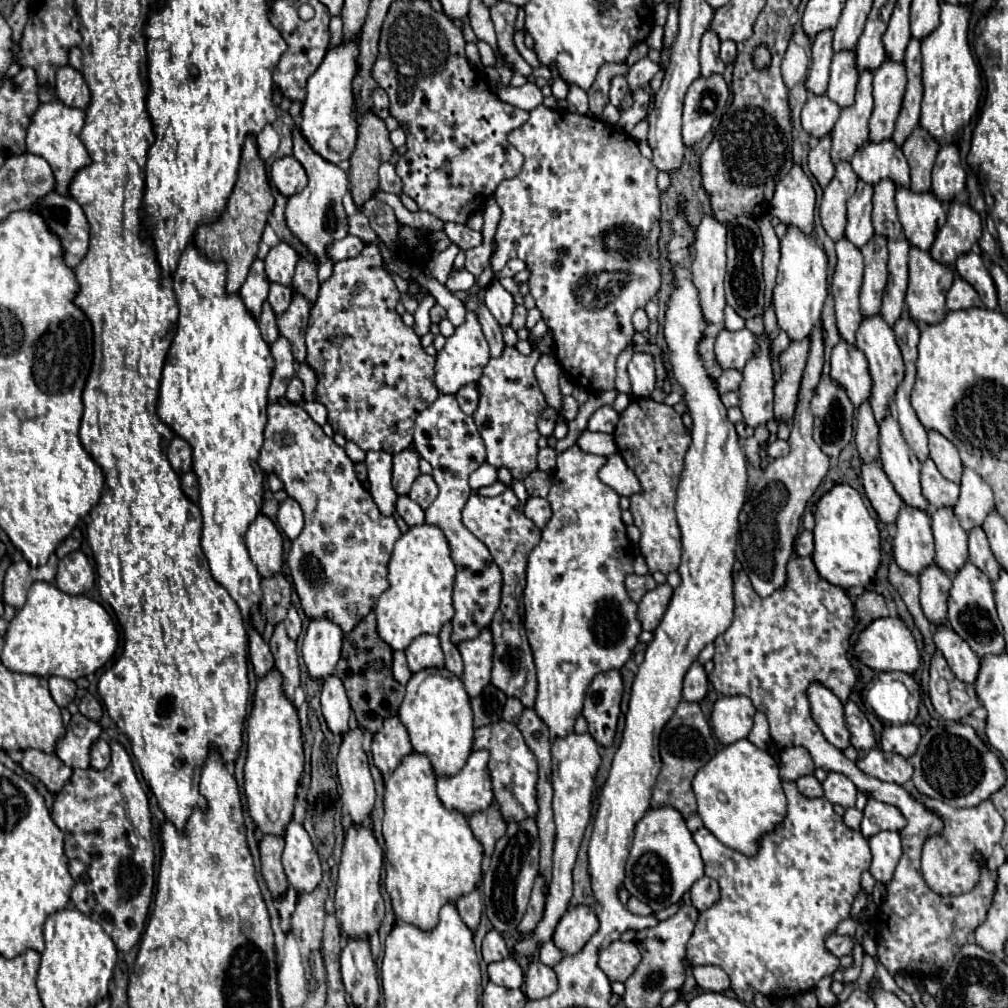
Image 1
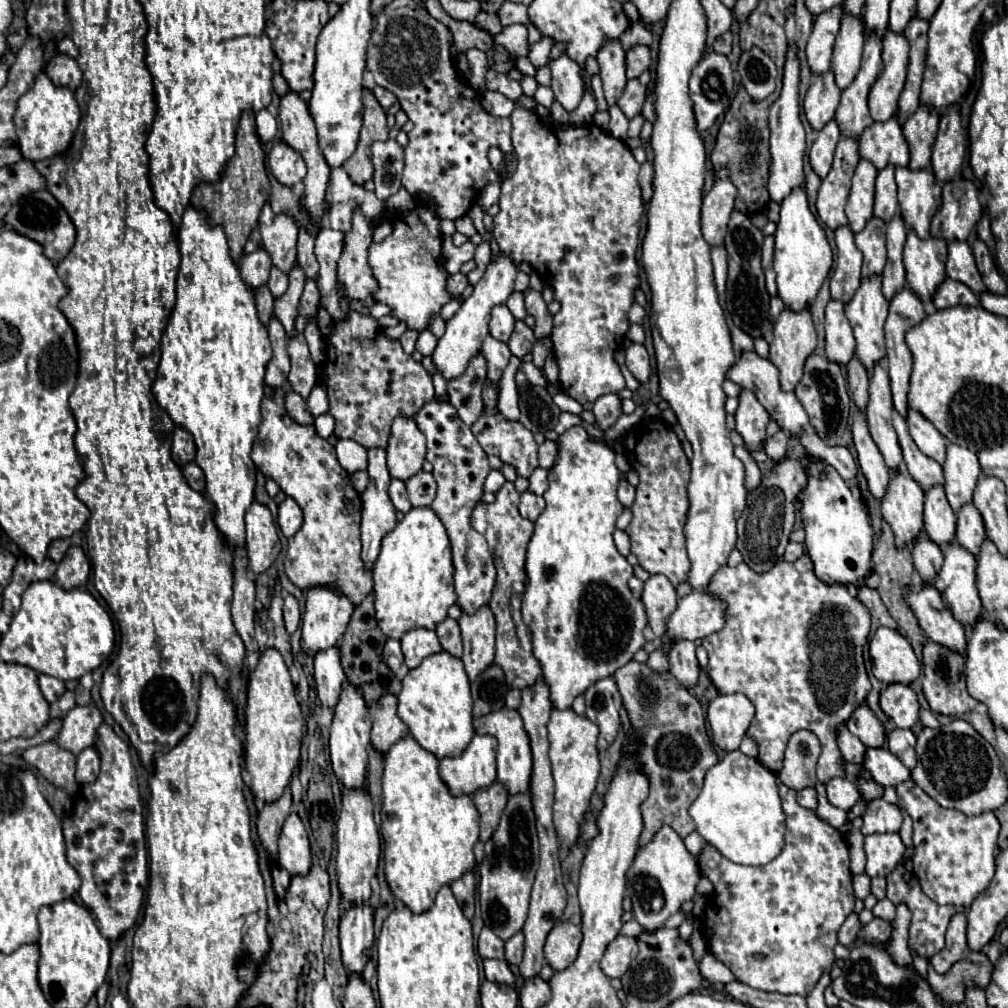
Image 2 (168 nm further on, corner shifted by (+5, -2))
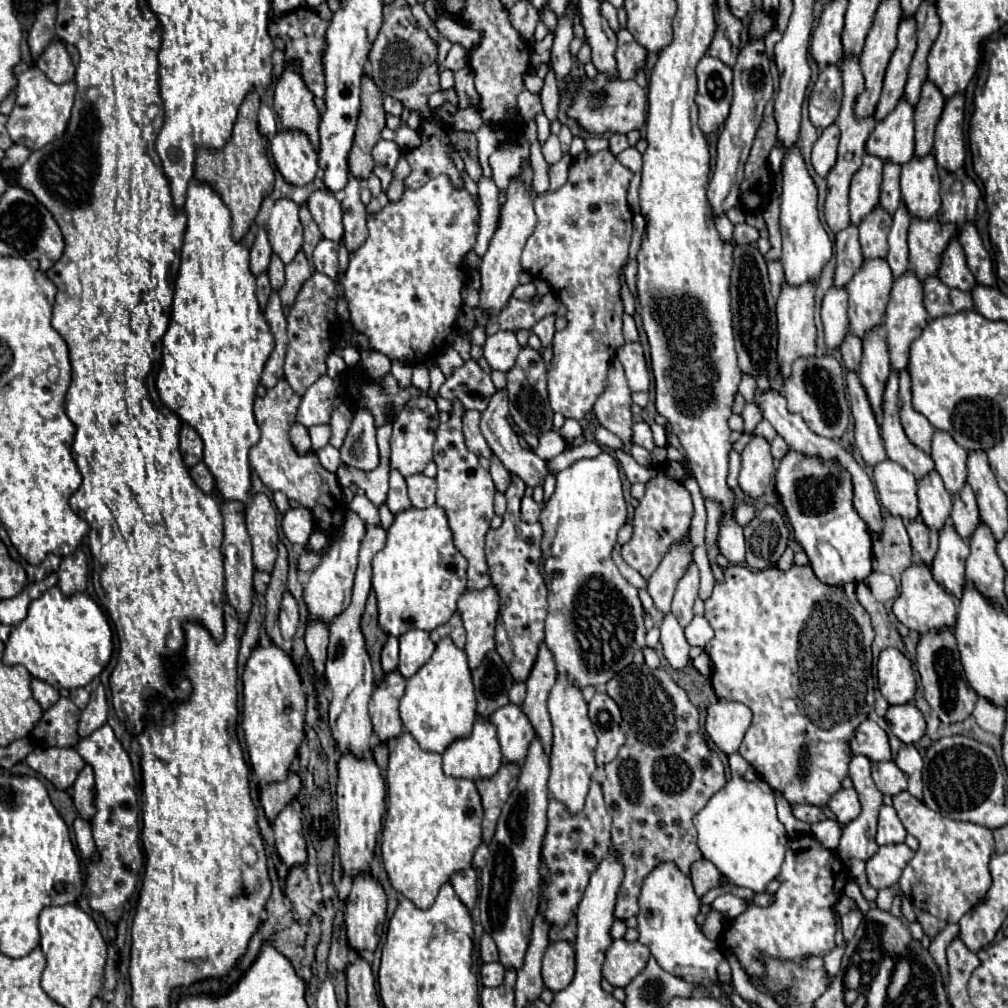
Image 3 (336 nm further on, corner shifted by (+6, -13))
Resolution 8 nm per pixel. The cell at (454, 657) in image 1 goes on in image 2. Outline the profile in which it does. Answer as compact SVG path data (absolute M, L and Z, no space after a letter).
M446 617L438 627L436 627L436 635L442 643L444 651L450 651L452 655L462 655L462 637L460 637L460 627L454 619Z

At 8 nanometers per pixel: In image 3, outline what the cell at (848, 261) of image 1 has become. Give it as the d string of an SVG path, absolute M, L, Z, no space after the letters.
M849 226L841 232L837 232L837 236L835 236L835 258L837 258L835 284L847 286L863 262L857 226Z

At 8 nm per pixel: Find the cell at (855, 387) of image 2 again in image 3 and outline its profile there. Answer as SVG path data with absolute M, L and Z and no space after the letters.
M851 332L847 334L845 342L841 344L841 354L843 354L843 362L847 366L849 372L859 372L859 362L861 362L861 340L857 336L853 336Z

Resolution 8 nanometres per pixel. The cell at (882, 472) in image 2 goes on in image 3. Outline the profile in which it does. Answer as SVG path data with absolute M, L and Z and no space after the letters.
M855 372L847 374L847 392L851 400L851 414L855 420L855 446L869 466L877 466L887 458L887 454L867 394Z

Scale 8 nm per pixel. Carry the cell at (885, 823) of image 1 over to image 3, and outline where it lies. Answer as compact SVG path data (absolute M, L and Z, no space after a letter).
M881 806L875 842L877 844L897 844L897 842L903 842L905 836L907 836L907 832L905 832L895 808Z

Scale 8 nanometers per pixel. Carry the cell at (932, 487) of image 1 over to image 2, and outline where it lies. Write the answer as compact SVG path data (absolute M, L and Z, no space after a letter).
M896 409L892 411L892 425L898 433L898 441L902 447L902 457L904 457L904 463L908 467L908 473L920 483L920 487L926 489L926 487L932 487L934 483L944 485L942 483L942 465L938 461L934 461L932 457L924 455L916 447L916 443L912 441L910 433L908 433L906 421L902 419L902 415Z

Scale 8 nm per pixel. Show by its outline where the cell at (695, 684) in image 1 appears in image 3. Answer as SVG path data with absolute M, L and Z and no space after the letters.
M673 614L665 616L663 624L661 624L661 644L663 644L663 654L667 658L667 662L671 664L673 670L685 670L685 666L691 662L689 658L689 650L691 646L685 640L683 628L679 626L677 618Z

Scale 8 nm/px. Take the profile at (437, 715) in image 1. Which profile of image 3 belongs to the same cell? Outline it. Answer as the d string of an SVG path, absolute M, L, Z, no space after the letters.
M443 638L437 644L431 660L407 680L407 688L399 706L403 726L409 734L413 734L413 738L417 738L417 742L421 742L423 750L443 754L455 740L469 738L477 718L475 708L477 704L467 656L463 650L453 646L451 638Z

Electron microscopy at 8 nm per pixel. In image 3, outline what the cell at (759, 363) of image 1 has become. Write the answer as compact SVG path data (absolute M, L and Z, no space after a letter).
M751 434L749 444L741 452L739 486L749 498L759 498L769 486L773 474L775 474L775 468L769 452L769 442L761 436Z

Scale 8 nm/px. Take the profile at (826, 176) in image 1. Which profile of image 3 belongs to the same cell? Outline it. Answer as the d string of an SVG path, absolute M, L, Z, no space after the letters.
M831 124L825 128L819 136L819 140L813 144L813 154L811 154L811 164L815 172L825 178L829 170L835 166L837 160L837 144L839 144L839 128Z

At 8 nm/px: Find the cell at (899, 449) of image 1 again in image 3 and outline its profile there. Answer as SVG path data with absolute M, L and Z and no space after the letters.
M873 328L869 336L863 340L863 358L859 368L859 378L861 384L865 386L877 422L881 422L883 416L883 392L885 392L885 382L891 374L887 344L879 332L881 328Z

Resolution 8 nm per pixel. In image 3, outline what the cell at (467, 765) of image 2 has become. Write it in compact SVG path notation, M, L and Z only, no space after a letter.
M477 716L473 732L443 752L443 770L453 778L493 778L501 768L501 750L493 724Z

